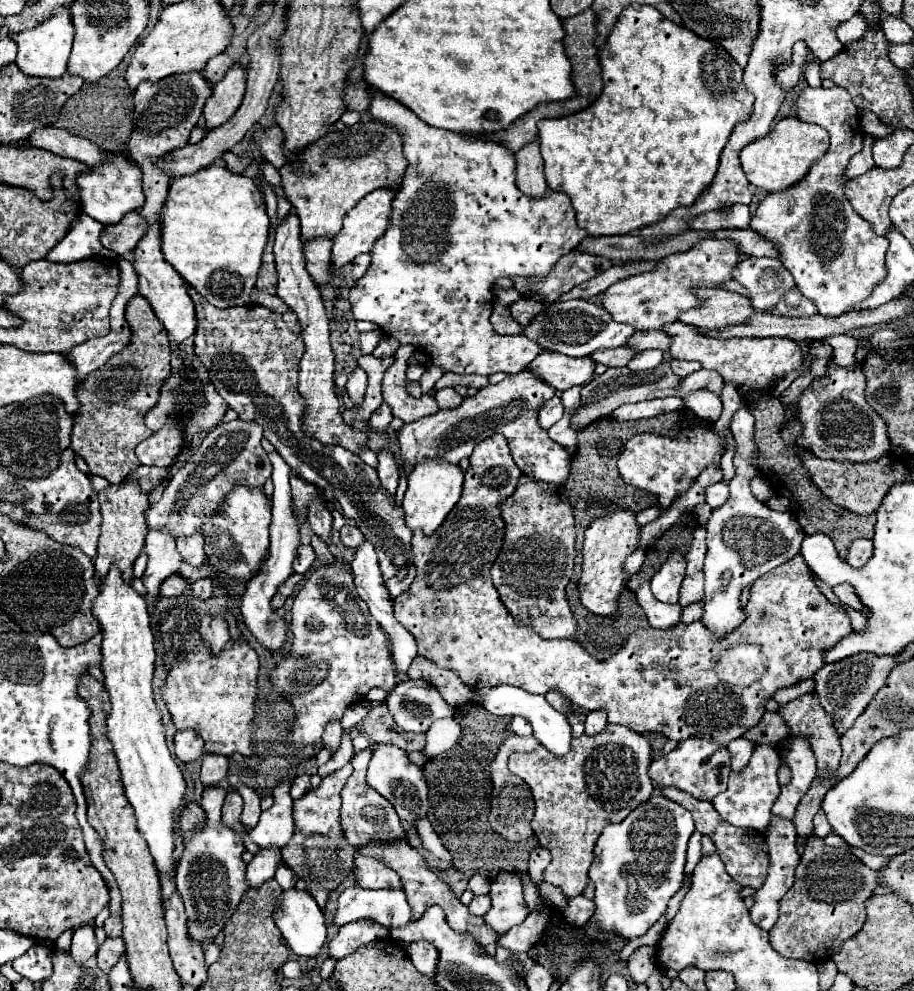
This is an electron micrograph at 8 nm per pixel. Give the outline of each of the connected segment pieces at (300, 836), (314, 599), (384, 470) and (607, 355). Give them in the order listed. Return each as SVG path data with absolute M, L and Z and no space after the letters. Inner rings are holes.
M344 765L341 769L326 776L326 779L306 793L304 797L294 801L294 837L284 845L284 863L308 883L308 893L316 899L316 903L324 909L328 895L352 873L354 861L354 847L344 841L340 829L340 810L342 806L341 790L347 779L352 775L352 765ZM310 821L310 823L308 823ZM306 827L316 827L316 833L306 833Z
M334 559L332 565L322 565L312 571L312 575L306 579L302 589L296 593L292 603L292 623L290 627L296 627L292 649L284 657L284 661L272 671L272 685L276 691L284 693L290 703L294 705L298 713L298 721L290 727L290 741L296 749L308 743L320 741L324 733L324 725L332 717L342 717L348 705L358 703L362 697L368 695L370 689L380 687L384 691L392 691L396 685L396 665L392 661L392 649L390 639L380 629L378 621L370 615L368 605L360 599L352 585L352 571L342 559Z
M382 449L378 453L378 467L376 467L382 485L388 489L388 493L396 493L398 487L398 477L400 477L400 469L398 469L398 461L394 459L390 449Z
M624 345L624 347L616 347L616 349L600 349L600 351L592 353L590 359L594 363L602 363L606 367L624 367L632 359L634 353L636 353L634 349L628 349Z

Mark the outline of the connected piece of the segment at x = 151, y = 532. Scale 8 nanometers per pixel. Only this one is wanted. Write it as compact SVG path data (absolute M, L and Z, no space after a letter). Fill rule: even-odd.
M148 529L144 551L148 555L148 565L142 575L142 581L148 589L146 601L148 601L148 609L152 611L156 599L160 597L158 595L160 583L166 577L178 573L182 557L180 557L180 553L176 549L176 541L168 533L168 529Z

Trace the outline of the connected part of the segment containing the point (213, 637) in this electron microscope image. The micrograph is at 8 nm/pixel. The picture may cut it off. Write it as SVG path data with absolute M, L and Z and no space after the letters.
M204 615L200 619L200 635L210 645L212 653L218 653L230 639L226 619L220 615Z

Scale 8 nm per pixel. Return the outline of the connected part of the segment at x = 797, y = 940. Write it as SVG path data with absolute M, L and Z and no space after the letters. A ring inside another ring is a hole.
M812 835L804 843L796 879L798 883L780 901L780 917L770 929L770 943L782 957L812 963L832 959L842 943L862 929L866 921L864 901L876 887L876 871L844 853L844 849L828 847L820 837Z

